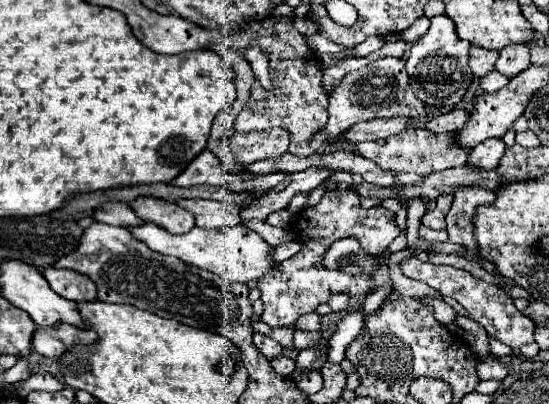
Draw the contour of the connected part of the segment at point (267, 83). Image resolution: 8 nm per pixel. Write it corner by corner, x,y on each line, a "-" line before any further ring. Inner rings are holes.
251,45
251,47
247,49
247,53
245,53
245,59
249,59
249,63
251,63
251,67
253,67
259,83
261,83
265,89
271,91
271,85
273,85
273,83
271,83
271,79
269,79
269,59
267,59
267,55
265,55
263,51
259,51
257,45

